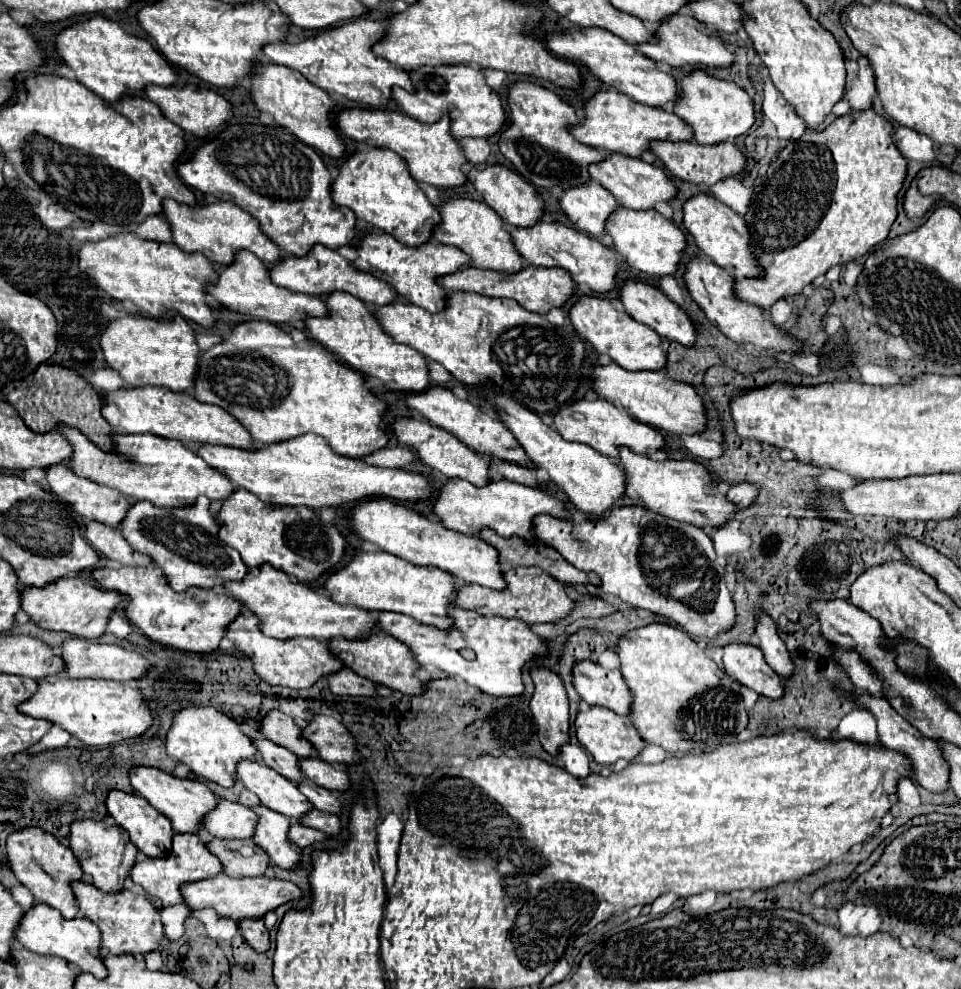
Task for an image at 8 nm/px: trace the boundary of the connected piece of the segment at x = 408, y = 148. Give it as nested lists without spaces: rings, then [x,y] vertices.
[[[345,108],[341,112],[335,112],[335,126],[343,136],[351,140],[397,152],[407,162],[407,168],[417,182],[427,182],[437,188],[453,188],[465,184],[467,180],[465,172],[461,170],[465,156],[455,138],[449,134],[447,116],[435,124],[423,124],[415,118],[387,108]]]

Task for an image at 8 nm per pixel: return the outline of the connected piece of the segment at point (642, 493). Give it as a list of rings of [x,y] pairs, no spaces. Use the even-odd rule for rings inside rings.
[[[619,448],[619,462],[627,480],[627,498],[643,502],[651,512],[695,526],[719,526],[739,512],[723,494],[713,492],[707,468],[693,460],[653,460],[629,448]]]

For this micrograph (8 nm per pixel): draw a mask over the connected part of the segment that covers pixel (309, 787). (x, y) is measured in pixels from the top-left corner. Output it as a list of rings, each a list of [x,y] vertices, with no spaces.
[[[307,780],[301,782],[297,788],[301,790],[301,794],[307,796],[307,800],[313,804],[313,808],[323,810],[323,812],[333,812],[333,814],[339,812],[341,804],[339,804],[339,800],[337,800],[335,796],[329,794],[329,790],[321,788],[321,786],[317,786],[317,784],[311,784],[311,782],[307,782]]]

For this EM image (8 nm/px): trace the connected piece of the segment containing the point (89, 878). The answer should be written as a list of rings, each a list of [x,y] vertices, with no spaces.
[[[73,820],[69,848],[81,864],[83,880],[103,892],[119,892],[123,888],[123,880],[129,876],[129,870],[137,860],[137,848],[129,840],[127,832],[119,826],[107,826],[101,820]]]

